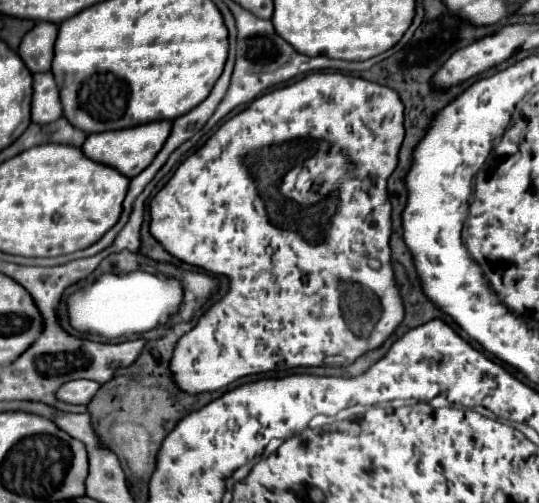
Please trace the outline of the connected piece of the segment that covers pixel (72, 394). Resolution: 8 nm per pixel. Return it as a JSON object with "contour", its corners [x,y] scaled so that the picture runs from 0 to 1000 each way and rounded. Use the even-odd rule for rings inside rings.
{"contour":[[[148,753],[148,757],[130,757],[126,765],[115,765],[104,785],[122,801],[137,801],[137,805],[156,801],[160,805],[171,797],[171,789],[178,785],[182,773],[186,773],[186,761]]]}

